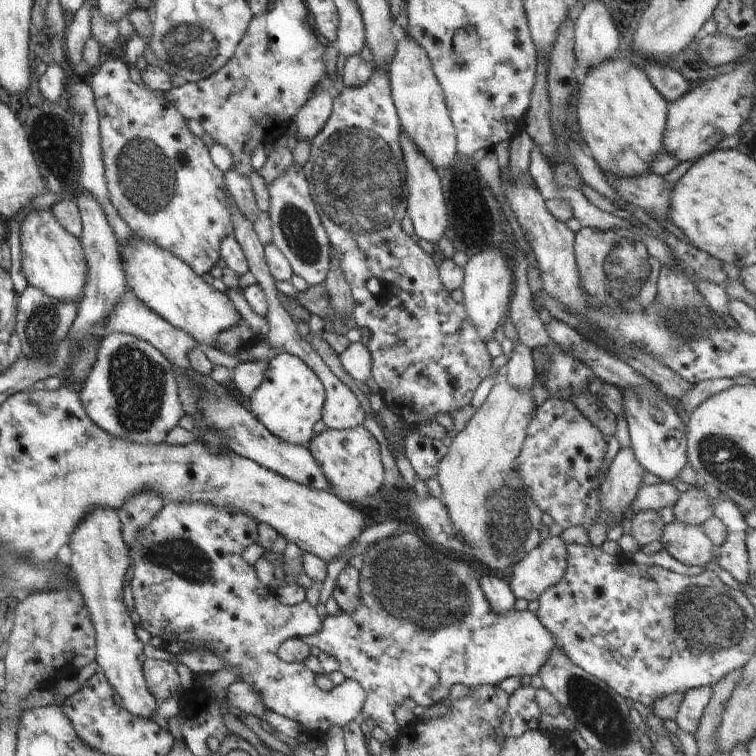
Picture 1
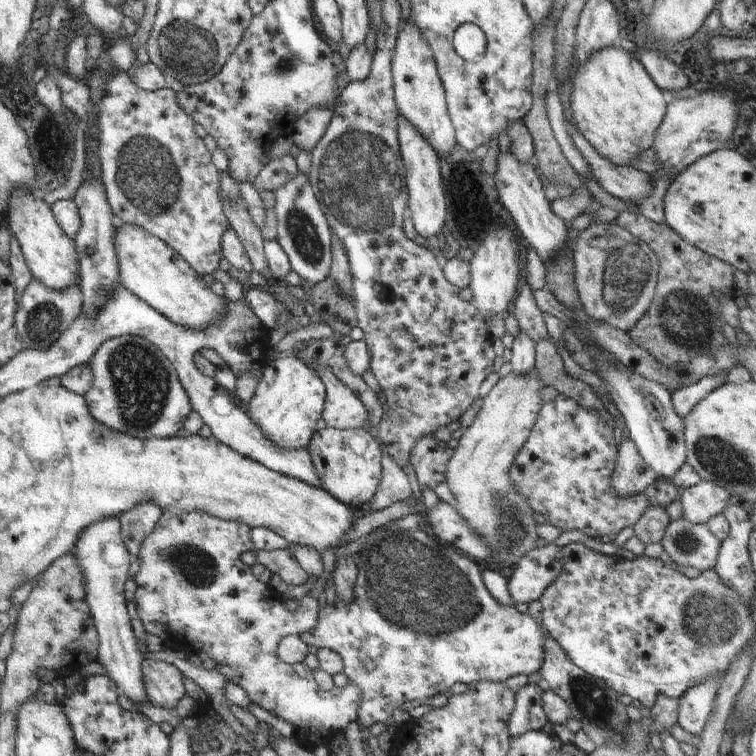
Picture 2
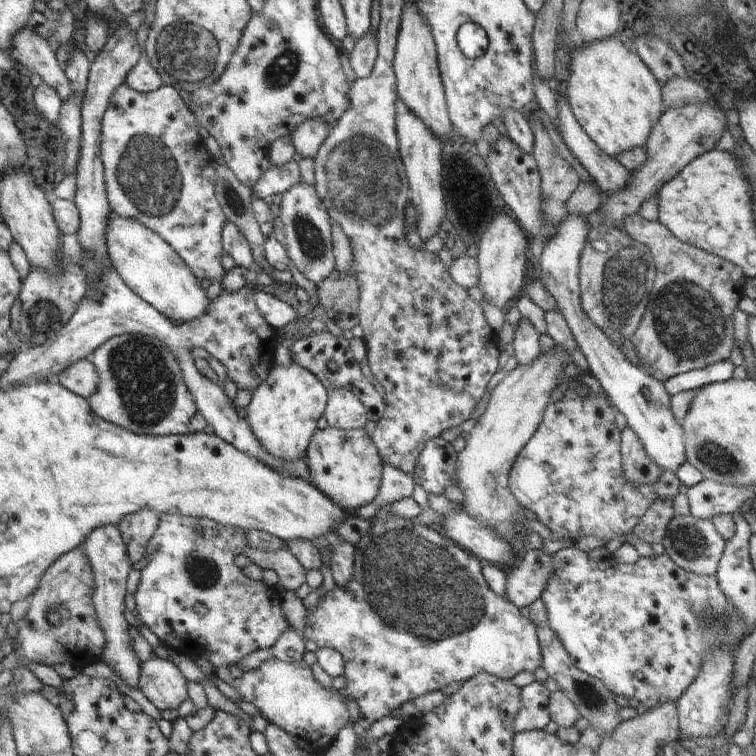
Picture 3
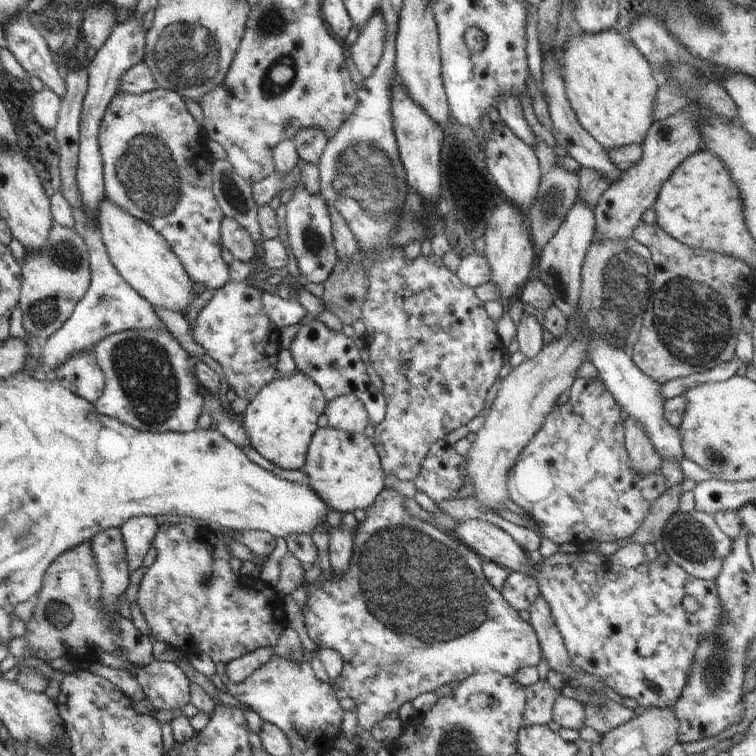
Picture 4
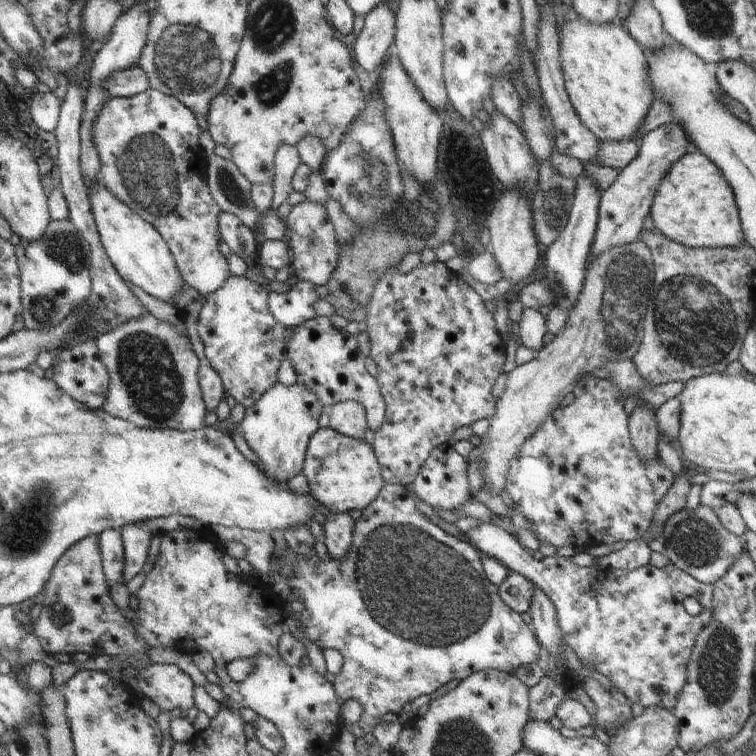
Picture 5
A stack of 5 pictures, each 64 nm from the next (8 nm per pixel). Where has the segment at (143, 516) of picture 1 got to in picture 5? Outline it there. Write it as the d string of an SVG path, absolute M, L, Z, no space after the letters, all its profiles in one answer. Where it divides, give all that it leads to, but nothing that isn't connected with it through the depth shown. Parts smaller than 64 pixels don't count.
M138 523L124 525L119 532L124 547L123 582L128 583L143 570L153 536L148 526L140 526Z

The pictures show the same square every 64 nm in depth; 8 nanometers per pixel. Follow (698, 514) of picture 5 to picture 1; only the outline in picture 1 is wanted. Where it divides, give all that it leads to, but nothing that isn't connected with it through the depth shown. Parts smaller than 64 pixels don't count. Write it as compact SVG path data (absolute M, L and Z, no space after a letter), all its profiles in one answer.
M674 521L663 529L660 542L670 556L686 566L703 567L712 560L712 544L700 527Z

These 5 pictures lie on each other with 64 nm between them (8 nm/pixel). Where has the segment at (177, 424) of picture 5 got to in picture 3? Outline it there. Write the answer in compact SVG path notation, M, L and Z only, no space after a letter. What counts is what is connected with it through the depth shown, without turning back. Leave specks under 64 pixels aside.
M142 334L114 336L98 346L92 354L88 354L86 359L94 364L100 378L98 390L87 400L96 416L134 434L170 436L190 432L188 426L198 413L198 406L194 404L194 396L182 380L182 372L178 360L174 358L174 352L170 352L170 348L166 348L162 342Z

